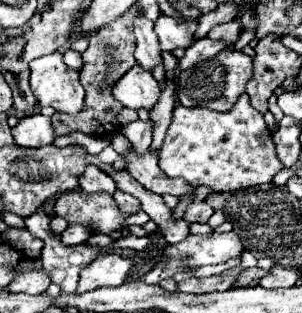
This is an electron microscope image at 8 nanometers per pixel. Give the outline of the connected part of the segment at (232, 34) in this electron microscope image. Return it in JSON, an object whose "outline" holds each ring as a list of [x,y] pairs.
{"outline":[[[234,19],[234,21],[228,21],[224,25],[216,25],[216,29],[212,29],[212,33],[208,33],[208,37],[210,39],[226,39],[226,41],[234,43],[240,35],[240,29],[242,29],[240,21]]]}

